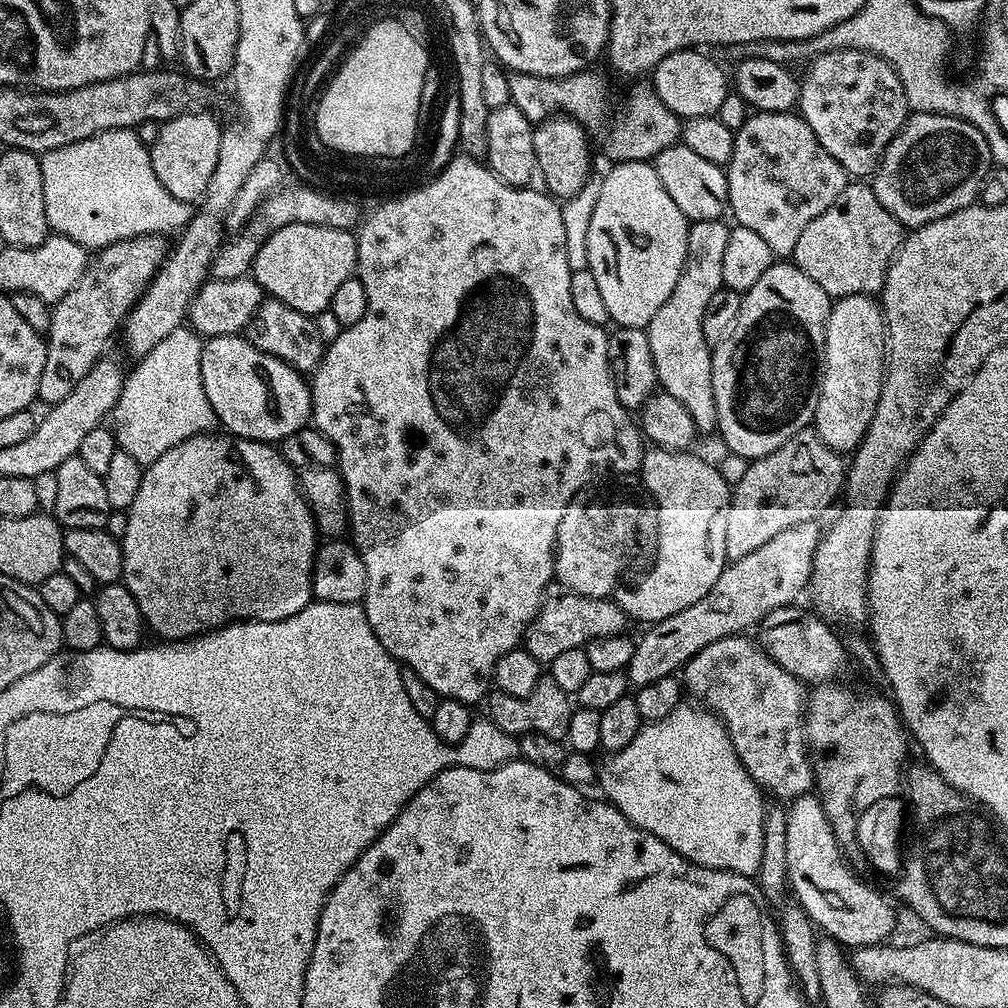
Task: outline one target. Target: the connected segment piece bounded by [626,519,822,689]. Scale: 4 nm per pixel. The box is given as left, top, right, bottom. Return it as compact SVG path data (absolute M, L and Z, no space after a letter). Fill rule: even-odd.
M814 519L810 522L798 522L798 526L790 526L790 530L782 530L782 534L776 534L774 538L770 538L770 542L766 542L763 546L758 546L758 550L752 550L750 554L746 554L746 558L740 558L725 564L722 574L718 574L718 582L714 582L714 586L710 586L710 590L706 590L705 596L698 598L698 602L694 602L694 606L686 606L686 610L678 610L678 614L670 614L670 618L662 618L662 622L647 625L647 627L641 631L644 633L638 636L636 640L634 658L630 658L630 662L626 669L629 685L631 685L633 689L641 688L642 686L650 686L650 682L658 682L658 678L666 678L667 676L679 673L684 665L687 664L688 659L690 659L691 656L697 656L706 646L710 646L714 642L718 642L727 636L738 636L747 633L749 631L747 628L755 629L760 621L764 620L766 614L770 614L779 608L787 608L795 605L797 601L799 601L796 599L798 599L803 592L805 595L806 589L809 587L812 578L814 554L816 553L816 547L822 535L822 524L820 523L821 521L819 519Z

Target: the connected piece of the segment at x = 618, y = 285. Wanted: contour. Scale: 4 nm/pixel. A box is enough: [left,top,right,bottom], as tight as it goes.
[587,160,690,329]

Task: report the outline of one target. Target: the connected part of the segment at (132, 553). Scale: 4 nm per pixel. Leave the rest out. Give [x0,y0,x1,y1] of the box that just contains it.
[120,430,318,641]

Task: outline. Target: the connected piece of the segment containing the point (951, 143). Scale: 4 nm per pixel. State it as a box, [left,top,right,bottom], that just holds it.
[870,112,993,230]

